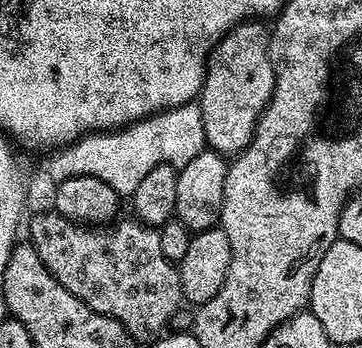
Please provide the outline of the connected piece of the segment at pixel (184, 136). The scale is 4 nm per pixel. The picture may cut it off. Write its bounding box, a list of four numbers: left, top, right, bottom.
[32,101,207,196]

